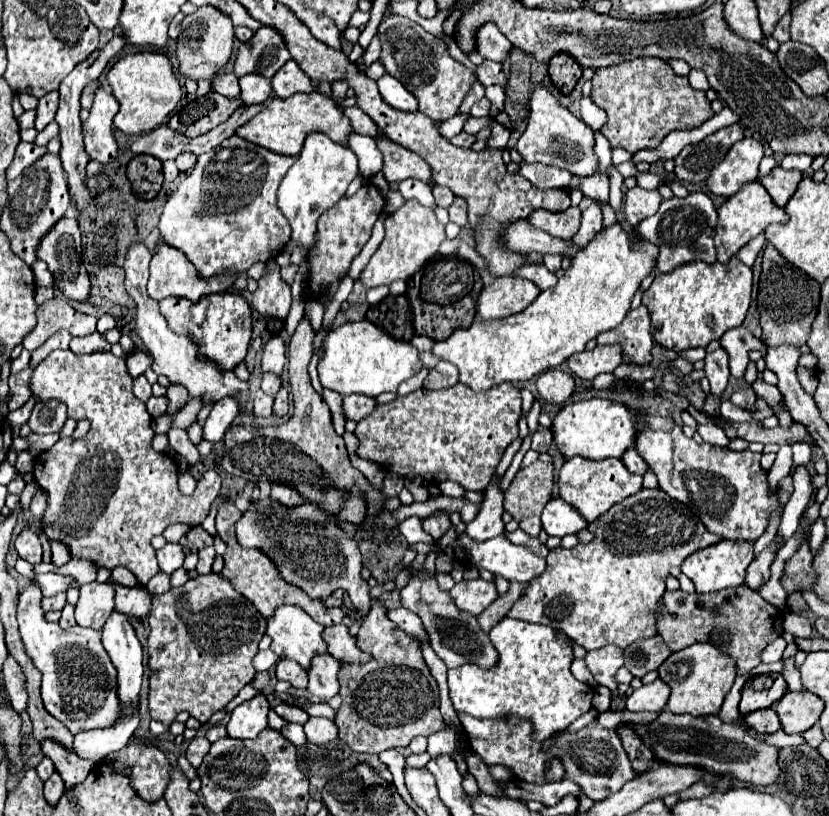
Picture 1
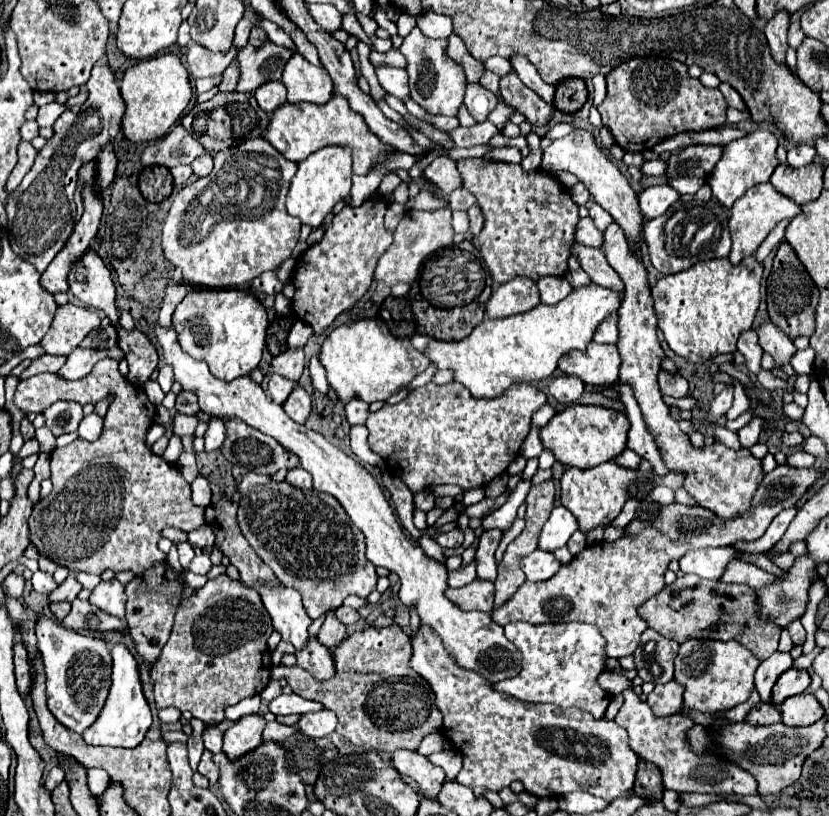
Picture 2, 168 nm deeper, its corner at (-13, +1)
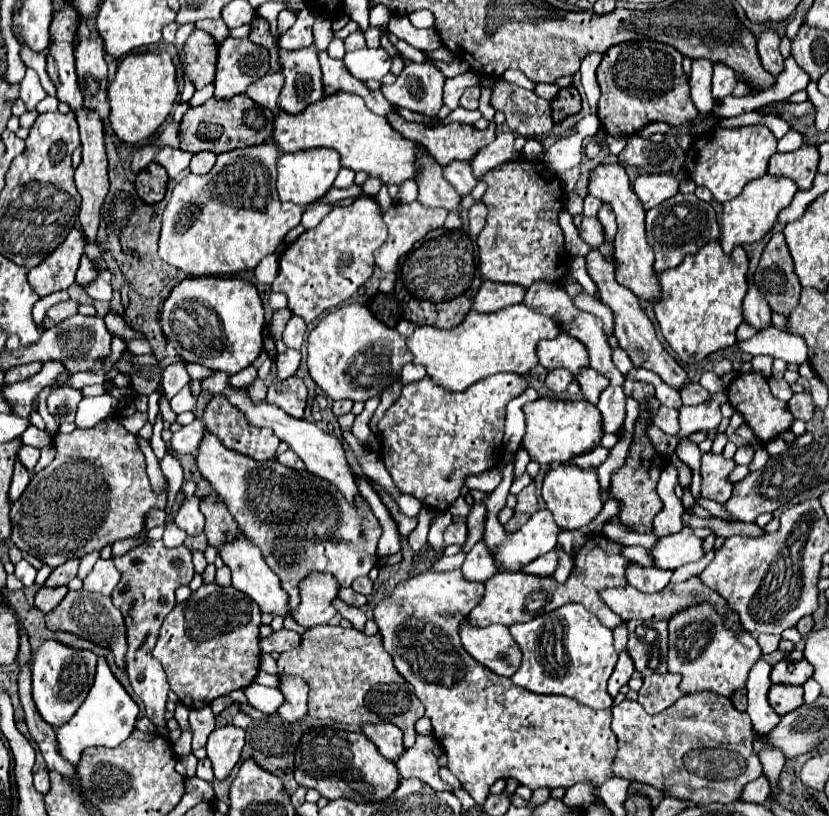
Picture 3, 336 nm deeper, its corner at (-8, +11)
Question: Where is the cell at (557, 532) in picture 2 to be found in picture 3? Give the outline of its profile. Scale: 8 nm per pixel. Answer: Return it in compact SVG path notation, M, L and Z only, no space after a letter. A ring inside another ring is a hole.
M512 458L503 469L503 479L498 487L488 496L484 504L487 508L487 520L486 526L484 526L484 540L488 544L488 548L492 550L496 562L502 566L502 570L520 570L520 564L528 564L530 560L534 560L536 556L542 556L550 550L556 548L558 544L558 532L560 532L560 526L556 524L552 512L548 512L548 508L544 510L538 510L526 524L524 528L520 528L520 532L514 532L512 536L508 536L504 532L504 526L498 524L497 515L499 511L506 506L506 499L509 495L509 489L514 480L513 470L514 470L515 459Z

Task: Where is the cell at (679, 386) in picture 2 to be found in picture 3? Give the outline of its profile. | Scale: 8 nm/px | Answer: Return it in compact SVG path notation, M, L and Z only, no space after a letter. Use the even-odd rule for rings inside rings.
M688 382L688 384L680 386L680 396L682 396L682 402L684 402L686 406L692 406L692 404L704 402L704 400L710 396L710 392L704 390L704 388L702 388L700 384L696 384L696 382Z

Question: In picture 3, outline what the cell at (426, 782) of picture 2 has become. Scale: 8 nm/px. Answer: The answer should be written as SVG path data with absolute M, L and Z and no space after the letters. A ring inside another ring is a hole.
M364 724L362 732L376 744L378 752L390 762L396 762L406 752L402 744L402 732L392 724Z

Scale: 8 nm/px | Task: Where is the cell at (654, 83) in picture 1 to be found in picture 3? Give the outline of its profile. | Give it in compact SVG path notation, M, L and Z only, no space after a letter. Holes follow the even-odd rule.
M632 42L612 46L604 54L596 76L602 88L598 118L610 136L628 138L658 120L672 126L690 126L700 118L690 98L688 76L682 70L682 54L668 44Z

